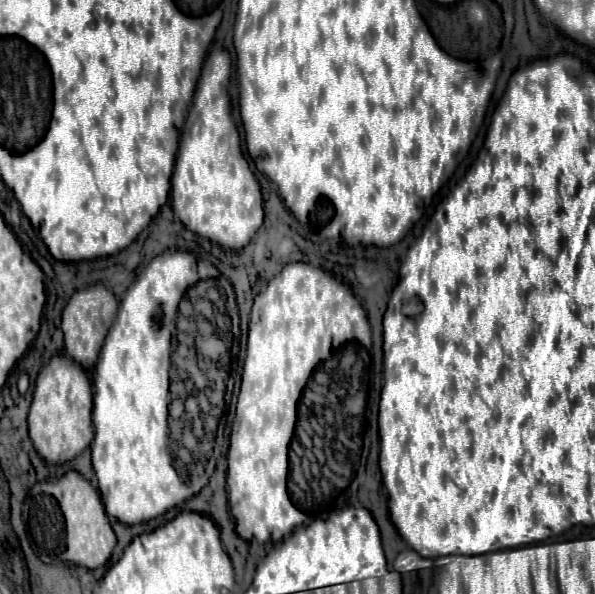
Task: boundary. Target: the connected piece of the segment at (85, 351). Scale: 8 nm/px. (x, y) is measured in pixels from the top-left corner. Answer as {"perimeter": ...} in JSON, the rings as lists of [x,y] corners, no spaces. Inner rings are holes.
{"perimeter":[[[95,284],[87,290],[75,292],[73,298],[69,300],[69,304],[63,310],[63,334],[65,334],[65,352],[67,356],[83,366],[85,370],[91,370],[99,358],[105,334],[109,332],[113,320],[117,314],[117,300],[113,298],[113,294],[103,286],[103,284]]]}

